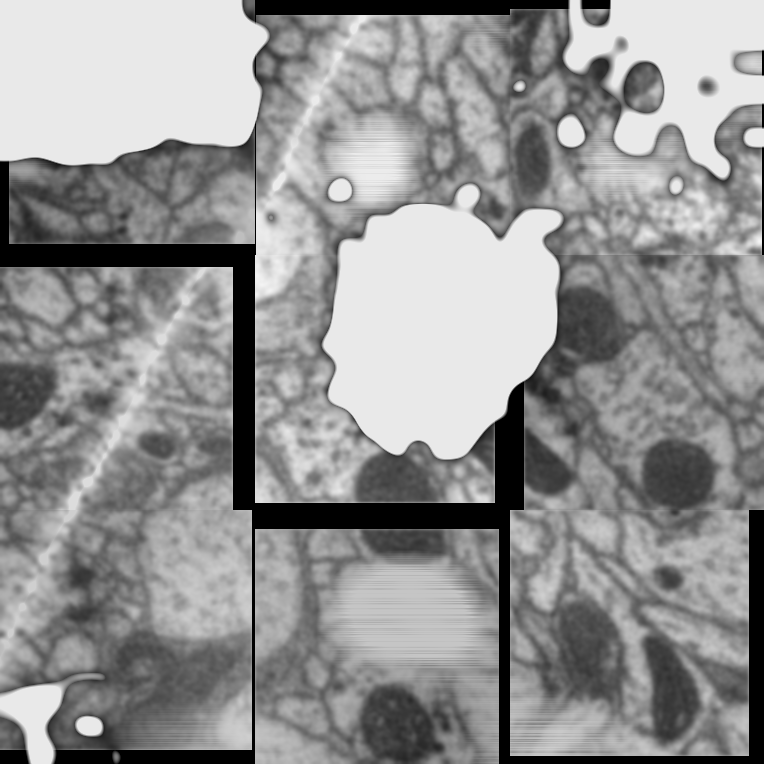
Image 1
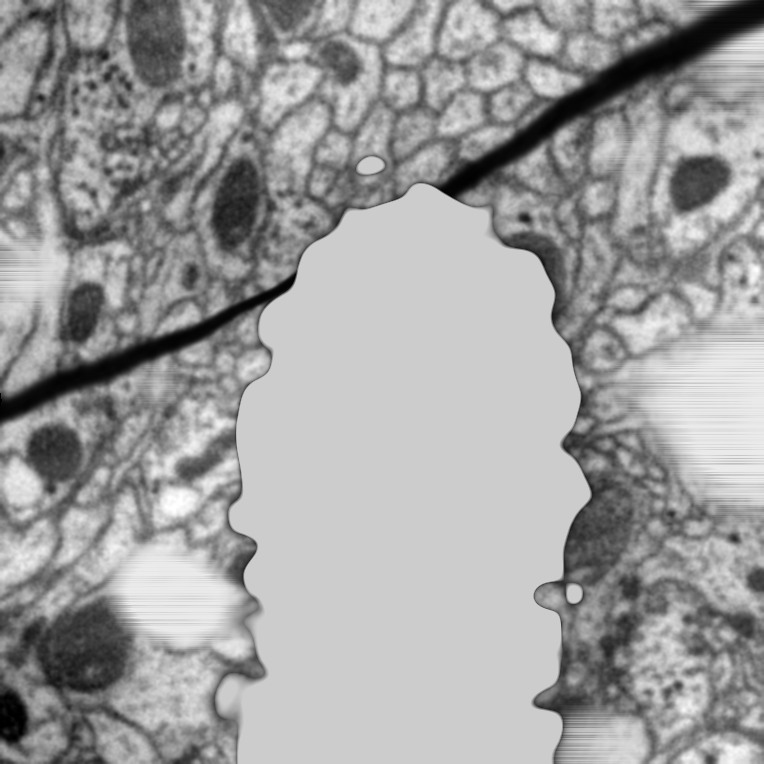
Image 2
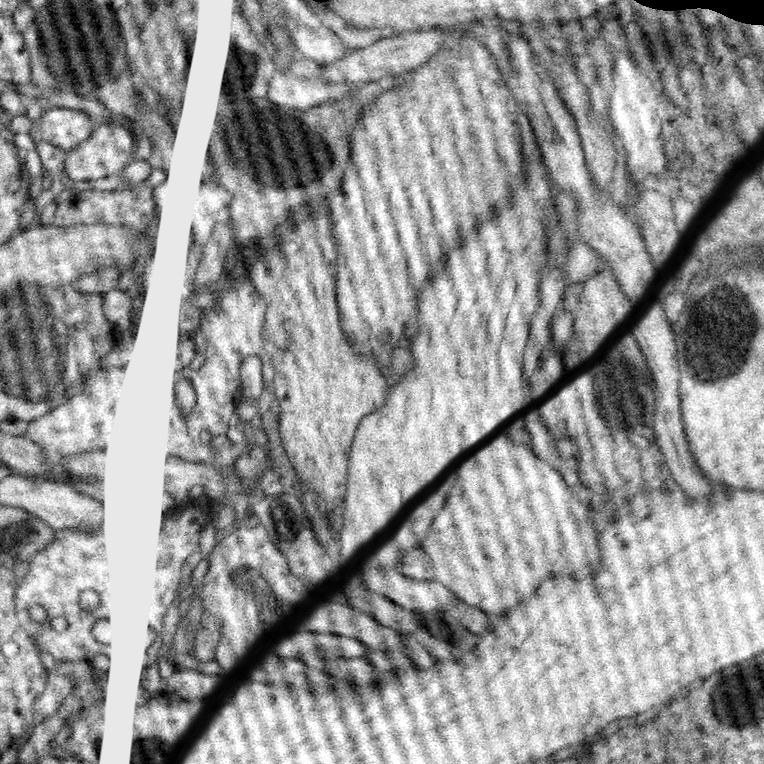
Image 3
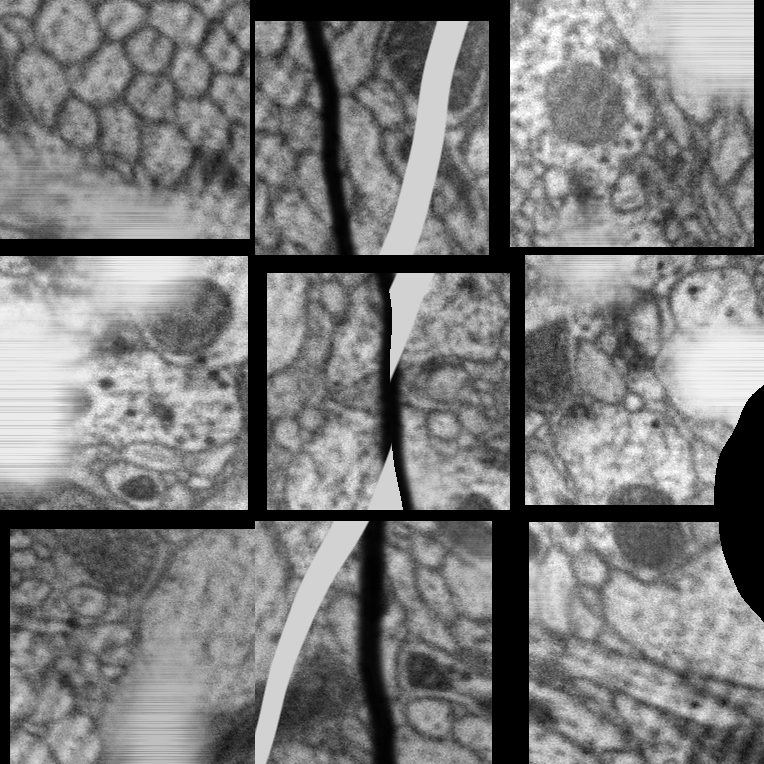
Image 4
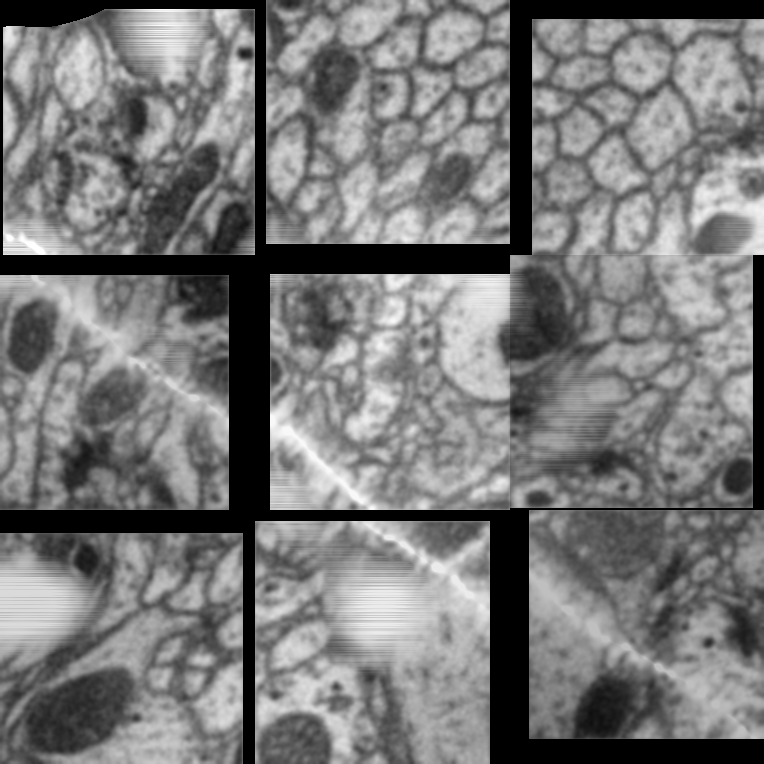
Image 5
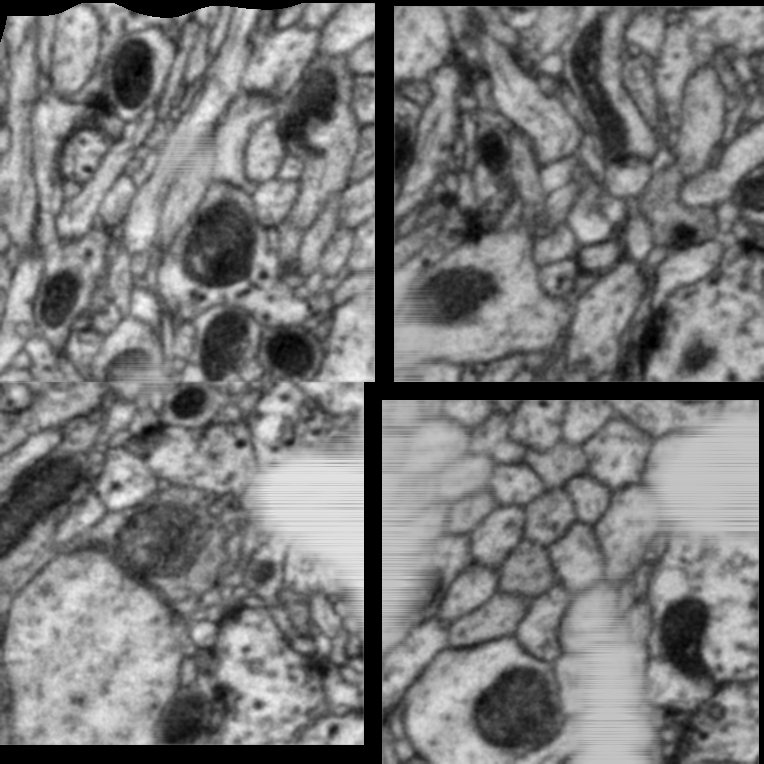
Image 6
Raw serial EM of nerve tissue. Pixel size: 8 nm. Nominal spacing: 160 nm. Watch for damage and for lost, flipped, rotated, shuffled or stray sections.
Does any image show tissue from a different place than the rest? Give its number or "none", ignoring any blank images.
3

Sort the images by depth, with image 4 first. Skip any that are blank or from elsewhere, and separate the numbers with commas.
4, 1, 2, 5, 6

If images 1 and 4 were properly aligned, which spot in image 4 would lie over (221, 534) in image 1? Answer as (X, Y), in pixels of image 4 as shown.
(220, 630)

